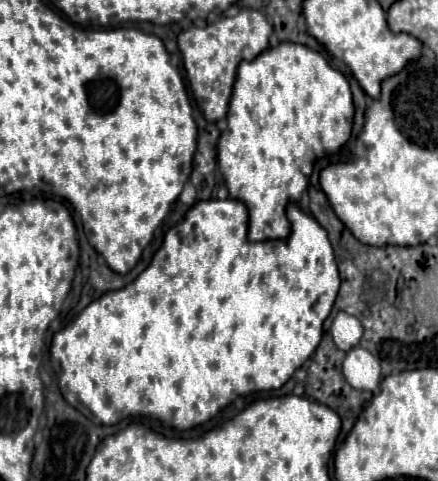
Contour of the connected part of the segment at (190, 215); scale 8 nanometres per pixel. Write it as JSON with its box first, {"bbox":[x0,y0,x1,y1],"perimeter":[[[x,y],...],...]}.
{"bbox":[51,198,341,430],"perimeter":[[[233,198],[197,202],[187,212],[185,220],[165,234],[165,242],[157,250],[153,262],[131,284],[97,298],[79,314],[79,318],[73,324],[69,324],[67,328],[63,328],[61,332],[57,332],[53,336],[51,364],[57,374],[61,394],[65,396],[65,400],[71,406],[75,406],[79,412],[91,416],[91,420],[95,424],[115,426],[125,418],[143,416],[143,418],[157,420],[163,426],[173,428],[173,430],[191,430],[191,428],[197,428],[197,426],[209,422],[211,418],[215,418],[223,408],[227,408],[239,396],[249,396],[255,392],[281,388],[293,376],[293,372],[299,370],[309,360],[309,356],[315,352],[315,348],[321,342],[323,322],[333,308],[333,302],[335,302],[335,296],[337,296],[339,284],[341,284],[337,262],[333,256],[333,248],[327,238],[327,232],[325,232],[325,228],[321,228],[317,224],[317,220],[313,216],[307,216],[299,206],[291,204],[289,206],[291,236],[287,238],[287,242],[283,242],[283,240],[249,242],[247,240],[247,218],[249,218],[247,208],[239,200],[233,200]]]}

